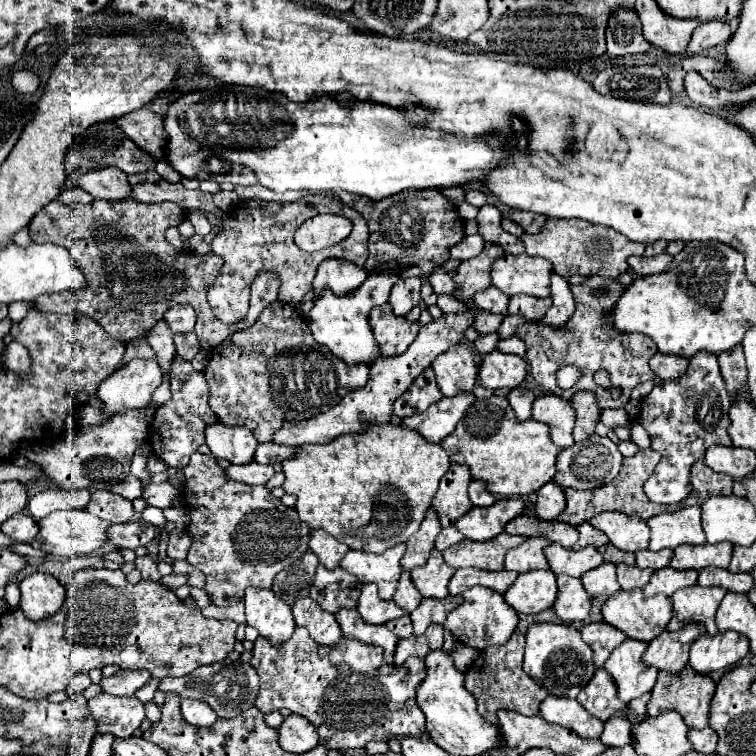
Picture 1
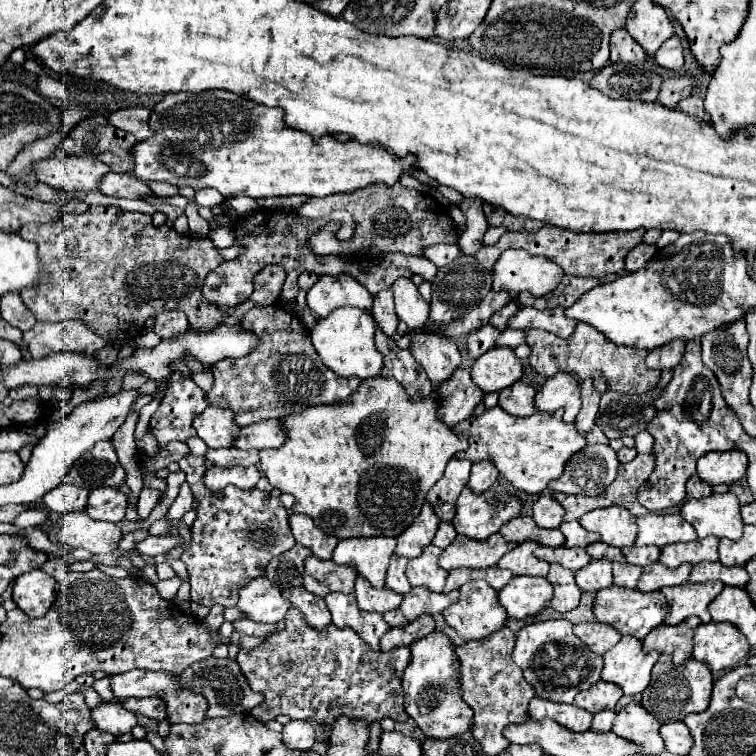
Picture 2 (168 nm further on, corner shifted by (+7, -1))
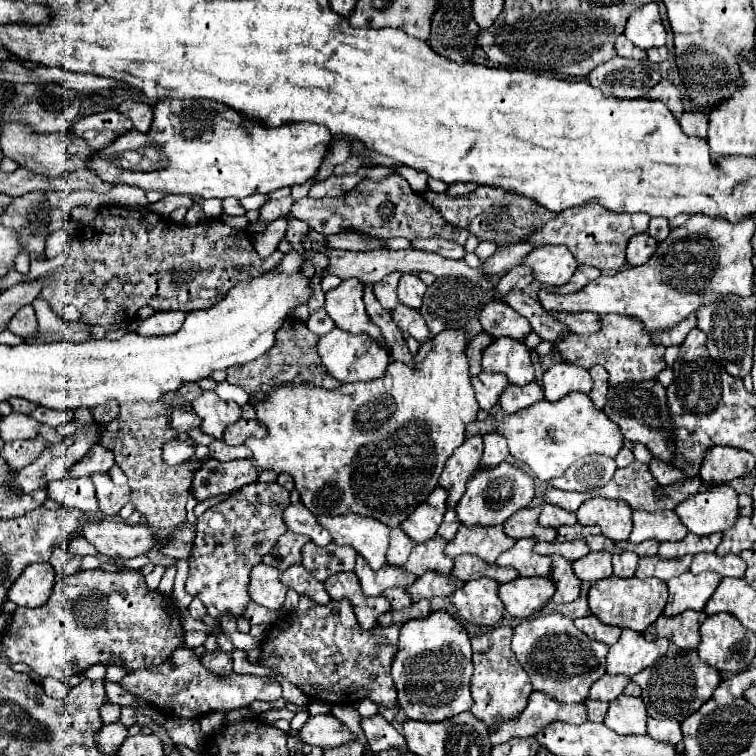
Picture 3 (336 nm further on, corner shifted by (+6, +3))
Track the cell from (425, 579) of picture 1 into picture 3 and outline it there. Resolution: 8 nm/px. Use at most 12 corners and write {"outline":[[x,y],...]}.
{"outline":[[434,535],[414,545],[404,569],[420,577],[426,571],[452,571],[444,553],[448,541]]}

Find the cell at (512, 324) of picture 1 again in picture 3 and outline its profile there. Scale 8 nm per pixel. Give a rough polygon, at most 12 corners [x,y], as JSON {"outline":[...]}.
{"outline":[[552,313],[576,335],[602,329],[598,313]]}

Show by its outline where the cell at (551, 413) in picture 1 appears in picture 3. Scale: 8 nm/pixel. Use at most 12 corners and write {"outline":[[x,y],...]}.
{"outline":[[556,363],[544,373],[544,395],[558,401],[572,391],[588,393],[588,369]]}

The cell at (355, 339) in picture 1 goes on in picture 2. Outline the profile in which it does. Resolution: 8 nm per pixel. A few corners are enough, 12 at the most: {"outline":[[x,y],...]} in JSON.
{"outline":[[359,307],[317,319],[309,335],[339,377],[381,373],[375,319]]}

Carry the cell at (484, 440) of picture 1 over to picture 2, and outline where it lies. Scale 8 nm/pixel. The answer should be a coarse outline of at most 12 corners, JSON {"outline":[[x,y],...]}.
{"outline":[[485,409],[453,427],[459,457],[491,461],[525,493],[543,493],[585,445],[561,413]]}

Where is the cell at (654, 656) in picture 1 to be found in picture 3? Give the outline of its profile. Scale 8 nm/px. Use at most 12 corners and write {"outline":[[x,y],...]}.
{"outline":[[704,611],[660,615],[646,641],[666,637],[680,649],[696,649]]}

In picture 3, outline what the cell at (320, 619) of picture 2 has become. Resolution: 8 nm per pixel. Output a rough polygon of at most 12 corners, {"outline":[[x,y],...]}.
{"outline":[[300,563],[280,575],[282,583],[324,605],[324,585]]}

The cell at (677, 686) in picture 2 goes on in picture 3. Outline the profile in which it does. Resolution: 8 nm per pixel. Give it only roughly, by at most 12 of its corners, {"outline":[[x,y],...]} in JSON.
{"outline":[[670,643],[634,675],[650,717],[684,721],[720,673]]}

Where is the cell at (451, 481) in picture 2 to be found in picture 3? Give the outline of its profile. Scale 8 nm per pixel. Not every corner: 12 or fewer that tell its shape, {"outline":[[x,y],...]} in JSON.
{"outline":[[482,437],[462,443],[446,461],[440,485],[448,489],[448,507],[466,491],[484,453]]}

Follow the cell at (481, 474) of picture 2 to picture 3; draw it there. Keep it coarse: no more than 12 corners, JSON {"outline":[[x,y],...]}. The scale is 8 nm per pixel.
{"outline":[[500,433],[484,435],[480,465],[494,467],[510,457]]}

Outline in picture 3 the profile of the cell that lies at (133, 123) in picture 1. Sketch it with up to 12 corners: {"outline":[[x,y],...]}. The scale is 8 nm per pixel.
{"outline":[[126,99],[118,111],[132,119],[134,129],[146,133],[152,107]]}

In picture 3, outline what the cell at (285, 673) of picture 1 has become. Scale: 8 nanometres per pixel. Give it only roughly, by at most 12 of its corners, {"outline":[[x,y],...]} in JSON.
{"outline":[[300,597],[262,643],[308,699],[396,705],[400,625]]}

